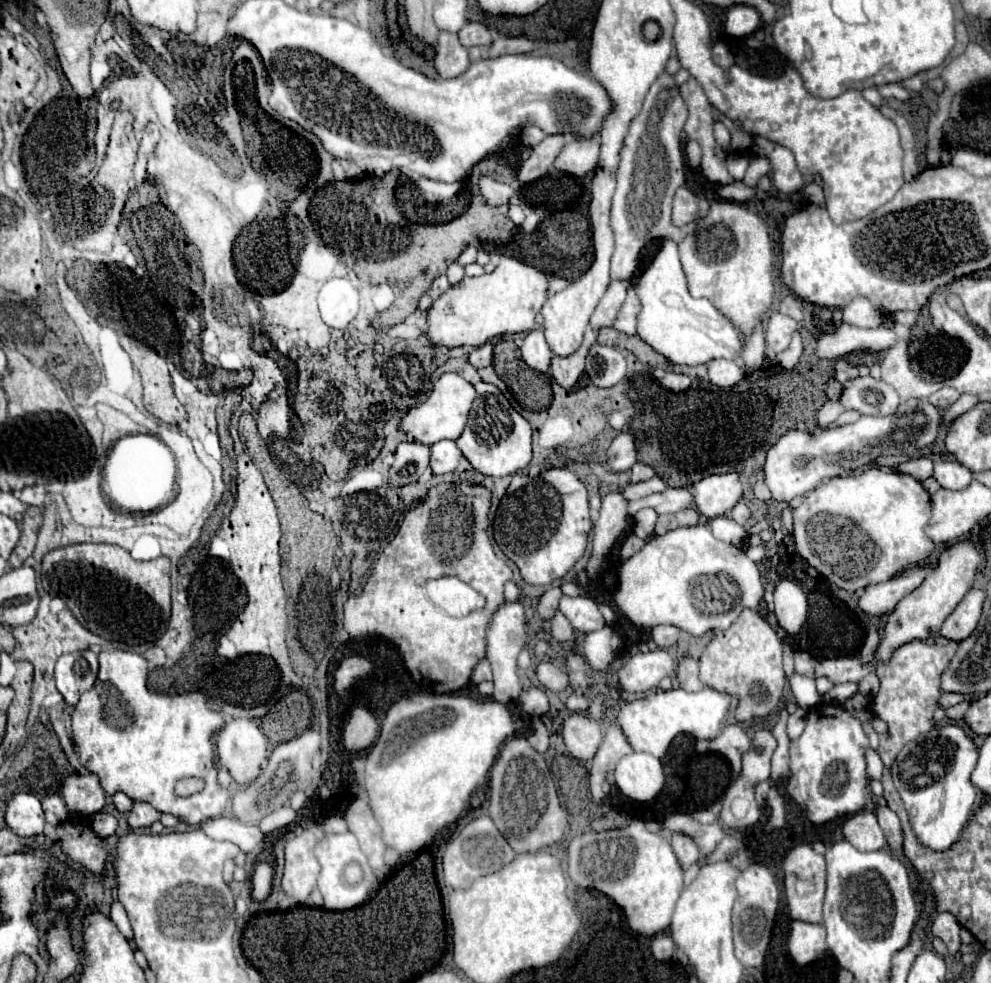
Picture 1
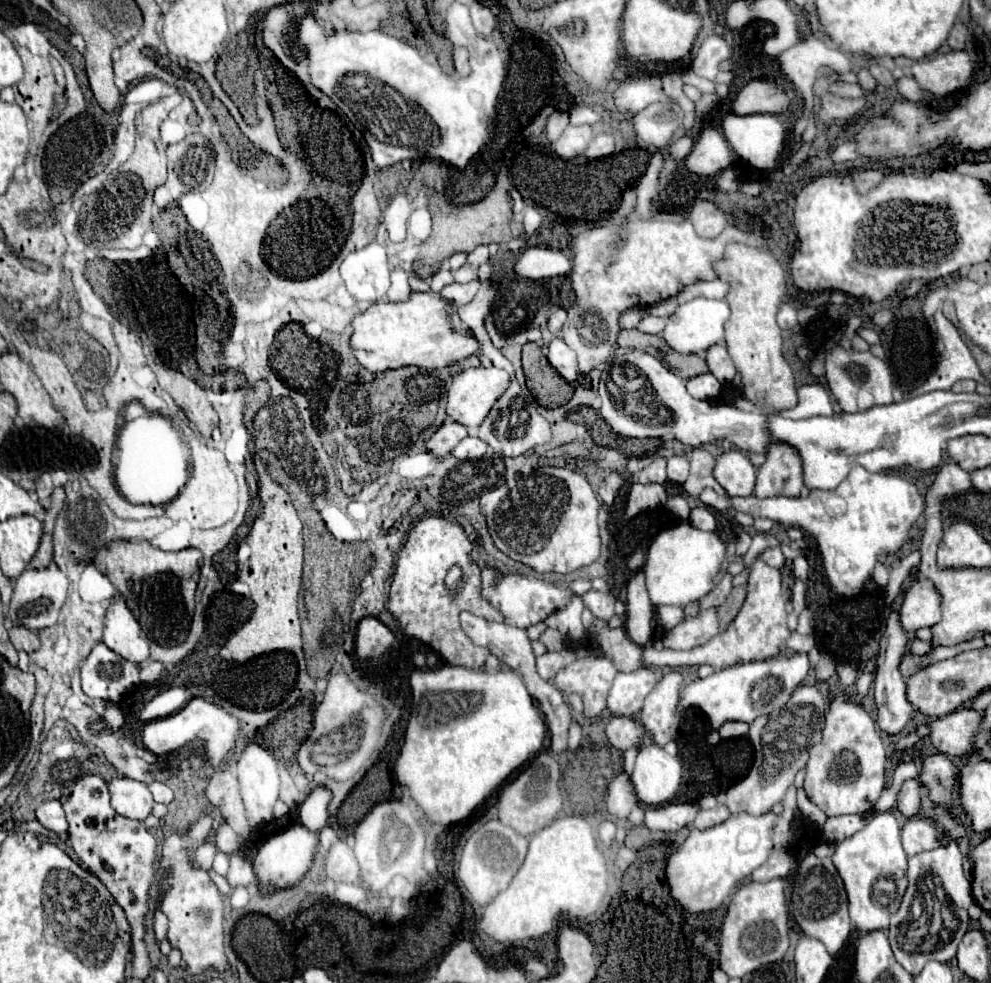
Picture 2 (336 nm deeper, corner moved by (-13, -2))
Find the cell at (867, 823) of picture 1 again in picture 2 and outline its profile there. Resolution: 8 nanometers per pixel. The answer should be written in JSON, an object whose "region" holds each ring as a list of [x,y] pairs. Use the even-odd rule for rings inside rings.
{"region":[[[915,816],[909,818],[907,824],[901,828],[901,842],[907,856],[913,856],[935,848],[941,842],[941,834],[937,826],[933,826],[929,820]]]}

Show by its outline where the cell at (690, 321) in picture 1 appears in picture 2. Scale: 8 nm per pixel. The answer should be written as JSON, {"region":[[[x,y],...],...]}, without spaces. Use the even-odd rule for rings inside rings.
{"region":[[[695,298],[691,302],[681,304],[673,316],[667,320],[663,330],[665,342],[681,354],[701,354],[707,352],[713,344],[723,344],[723,324],[729,318],[729,306],[725,300],[709,300],[709,298]]]}

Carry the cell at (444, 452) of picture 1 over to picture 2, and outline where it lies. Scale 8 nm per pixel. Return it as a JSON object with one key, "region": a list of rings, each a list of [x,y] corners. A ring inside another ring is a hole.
{"region":[[[467,436],[455,450],[453,456],[459,460],[475,460],[475,458],[483,458],[487,452],[487,444],[481,442],[475,436]]]}

